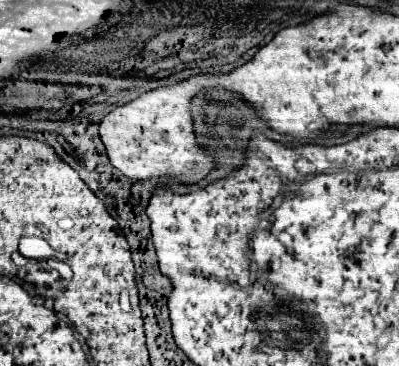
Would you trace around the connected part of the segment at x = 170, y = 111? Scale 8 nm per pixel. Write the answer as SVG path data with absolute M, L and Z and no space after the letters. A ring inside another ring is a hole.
M177 83L147 91L107 113L99 125L99 135L105 143L111 165L129 179L173 175L185 183L201 181L213 169L213 159L207 157L195 143L189 113L189 99L193 95L195 91L187 89L185 83Z

